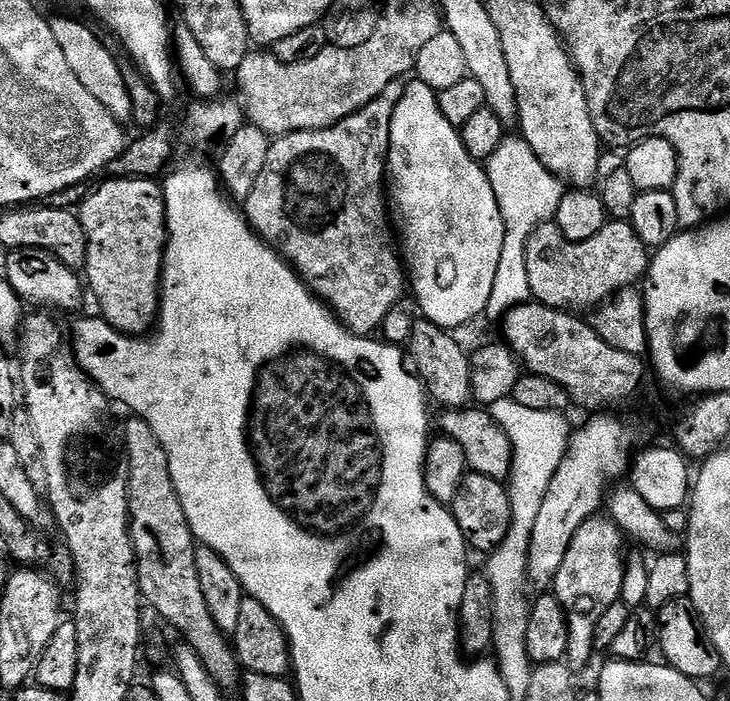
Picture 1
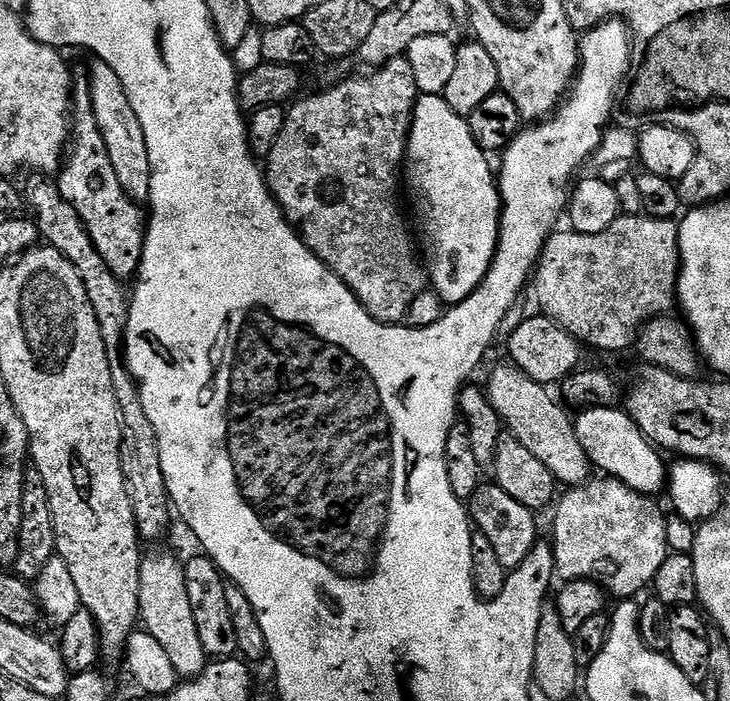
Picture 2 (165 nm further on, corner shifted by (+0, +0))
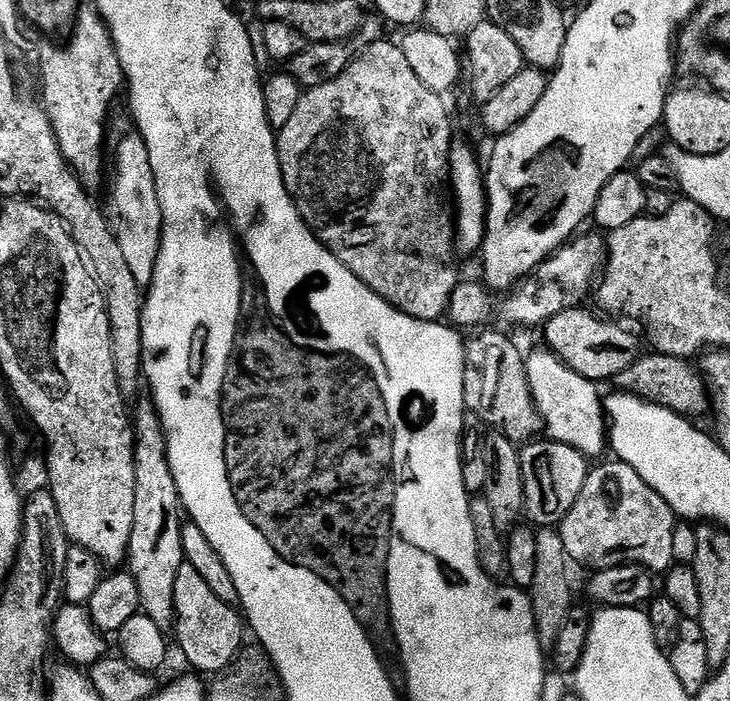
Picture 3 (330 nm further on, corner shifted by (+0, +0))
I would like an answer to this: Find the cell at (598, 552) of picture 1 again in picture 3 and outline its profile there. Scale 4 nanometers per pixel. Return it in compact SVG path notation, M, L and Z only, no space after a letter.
M627 462L600 464L589 471L586 486L578 494L578 502L558 526L566 545L569 561L589 564L589 569L613 568L619 564L640 564L653 574L663 574L672 567L676 556L676 516L672 508L640 477L641 469Z

